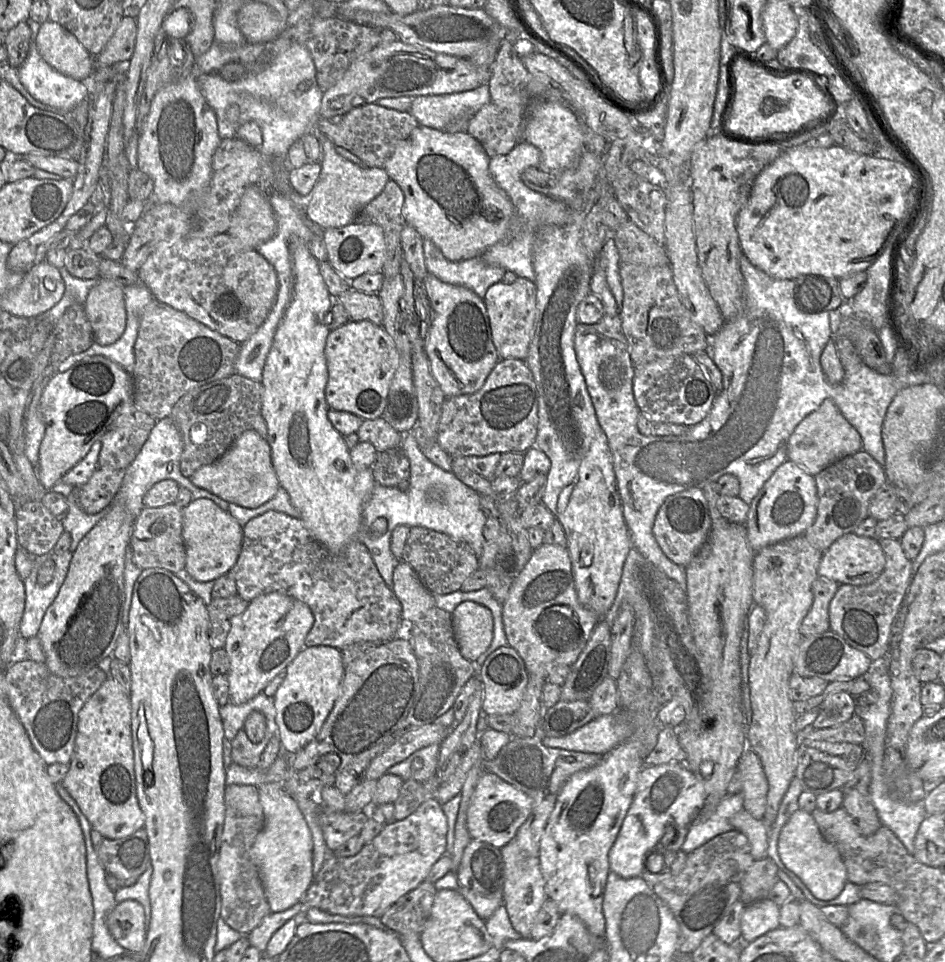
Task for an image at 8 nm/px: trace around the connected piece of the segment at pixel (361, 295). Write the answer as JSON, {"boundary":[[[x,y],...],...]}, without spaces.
{"boundary":[[[351,287],[334,300],[343,305],[350,320],[370,320],[382,325],[383,306],[377,293],[358,291]]]}

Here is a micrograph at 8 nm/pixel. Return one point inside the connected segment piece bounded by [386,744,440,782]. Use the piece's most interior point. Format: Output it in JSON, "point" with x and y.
{"point":[421,765]}

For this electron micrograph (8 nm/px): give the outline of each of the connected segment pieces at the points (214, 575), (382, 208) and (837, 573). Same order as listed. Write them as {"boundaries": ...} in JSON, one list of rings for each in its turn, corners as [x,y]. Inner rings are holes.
{"boundaries":[[[[207,498],[192,500],[182,509],[182,538],[186,552],[184,569],[199,582],[214,581],[227,574],[237,561],[242,537],[240,524],[229,512]]],[[[390,178],[383,191],[357,215],[355,222],[376,224],[383,229],[386,243],[386,260],[381,272],[384,277],[400,273],[403,257],[401,233],[407,225],[404,214],[404,193]]],[[[854,532],[838,538],[824,553],[818,566],[820,578],[835,581],[839,584],[866,585],[875,581],[882,573],[886,557],[878,540],[858,536]]]]}

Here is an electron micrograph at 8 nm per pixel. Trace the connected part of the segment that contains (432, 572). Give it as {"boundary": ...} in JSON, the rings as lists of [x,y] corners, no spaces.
{"boundary":[[[420,526],[410,527],[401,561],[409,563],[432,594],[449,594],[459,590],[463,582],[479,568],[479,558],[467,543]]]}

